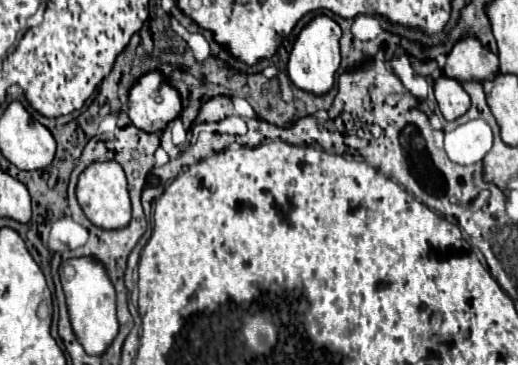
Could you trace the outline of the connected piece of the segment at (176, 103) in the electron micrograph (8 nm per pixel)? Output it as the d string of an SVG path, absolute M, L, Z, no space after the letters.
M160 71L142 75L128 95L128 117L144 131L162 131L180 115L182 99Z

